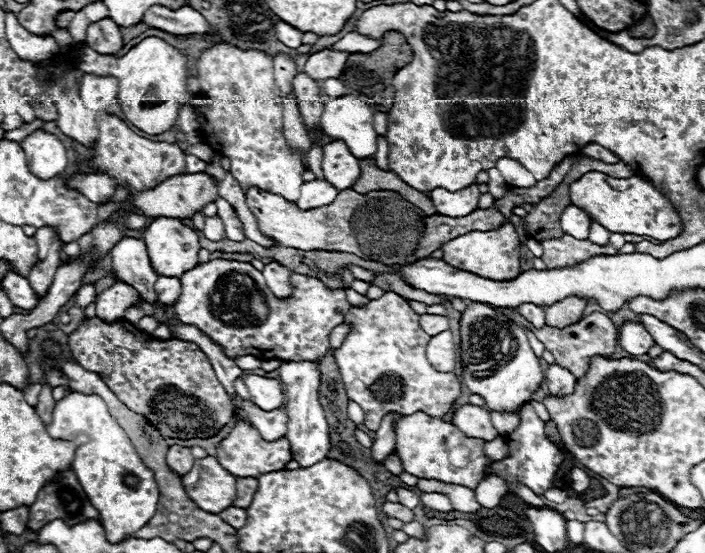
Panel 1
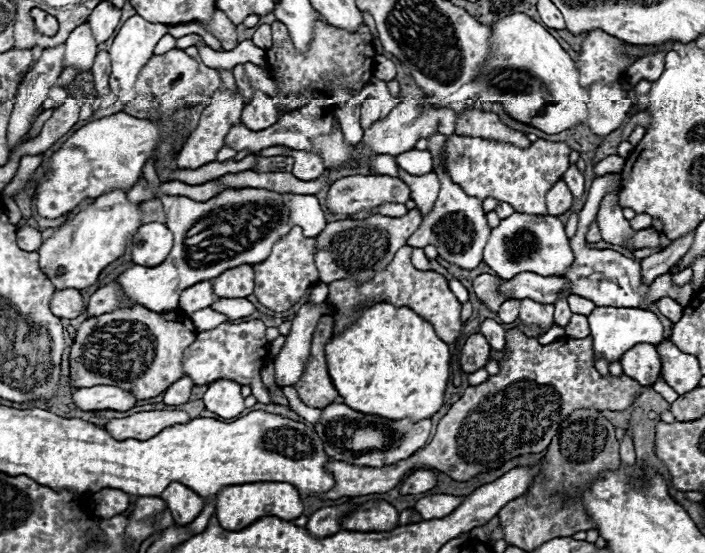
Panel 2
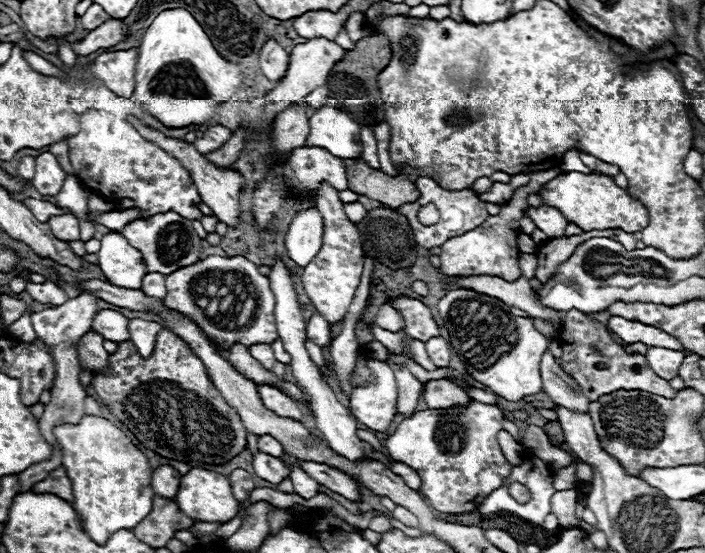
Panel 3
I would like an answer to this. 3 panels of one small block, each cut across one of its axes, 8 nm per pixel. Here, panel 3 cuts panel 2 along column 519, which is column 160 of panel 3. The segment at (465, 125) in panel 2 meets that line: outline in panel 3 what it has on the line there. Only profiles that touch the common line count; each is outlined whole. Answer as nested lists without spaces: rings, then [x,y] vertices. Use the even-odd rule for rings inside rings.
[[[130,114],[128,118],[130,118],[132,126],[134,126],[146,140],[152,140],[154,144],[160,144],[160,148],[164,148],[166,152],[172,152],[172,156],[176,156],[176,158],[184,164],[184,168],[188,168],[188,172],[190,172],[190,176],[192,176],[192,180],[194,180],[194,184],[196,184],[196,188],[198,188],[202,200],[212,208],[212,212],[218,216],[220,222],[226,222],[226,224],[232,224],[232,226],[238,224],[238,216],[240,216],[240,190],[244,188],[244,178],[242,178],[236,170],[226,170],[226,168],[214,166],[212,162],[206,160],[204,154],[200,154],[200,152],[196,150],[196,146],[194,146],[192,142],[186,142],[186,140],[180,140],[180,138],[168,138],[168,136],[164,136],[162,132],[154,130],[154,128],[150,128],[150,126],[146,126],[146,124],[142,124],[142,122],[140,122],[136,116],[132,116],[132,114]]]

